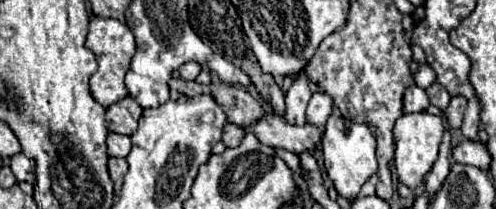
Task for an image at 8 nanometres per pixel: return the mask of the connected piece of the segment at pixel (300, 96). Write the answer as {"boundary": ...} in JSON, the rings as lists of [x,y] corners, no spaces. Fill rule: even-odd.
{"boundary":[[[301,71],[295,79],[293,79],[293,85],[291,89],[287,91],[285,95],[285,105],[287,105],[287,111],[285,111],[285,119],[293,125],[303,125],[307,119],[305,119],[305,109],[307,109],[307,103],[311,99],[311,89],[309,89],[309,77],[305,71]]]}

